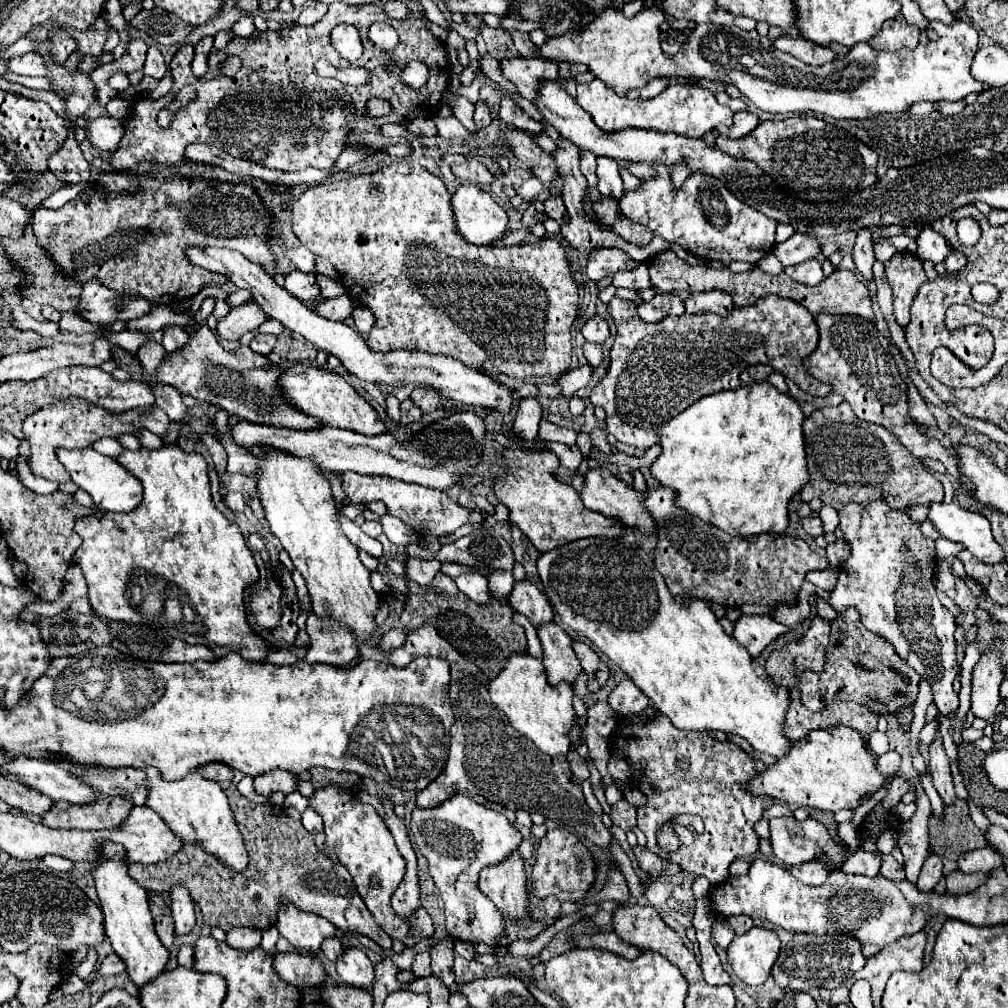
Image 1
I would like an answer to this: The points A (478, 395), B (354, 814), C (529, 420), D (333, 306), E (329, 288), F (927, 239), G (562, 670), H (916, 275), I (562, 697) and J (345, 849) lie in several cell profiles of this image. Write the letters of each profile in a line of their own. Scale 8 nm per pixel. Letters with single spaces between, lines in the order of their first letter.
A
B J
C
D
E
F
G
H
I

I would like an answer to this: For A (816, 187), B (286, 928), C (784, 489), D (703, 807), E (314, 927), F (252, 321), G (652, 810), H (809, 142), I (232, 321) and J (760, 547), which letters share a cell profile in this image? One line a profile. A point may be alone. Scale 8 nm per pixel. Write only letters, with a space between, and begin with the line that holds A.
A H
B E
C
D G
F I
J

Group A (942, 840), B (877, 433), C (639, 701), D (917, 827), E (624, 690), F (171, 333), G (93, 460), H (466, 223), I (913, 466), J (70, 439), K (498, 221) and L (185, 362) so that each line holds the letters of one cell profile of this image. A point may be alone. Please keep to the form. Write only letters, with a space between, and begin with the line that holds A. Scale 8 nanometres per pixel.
A
B I
C E
D
F
G
H K
J
L

